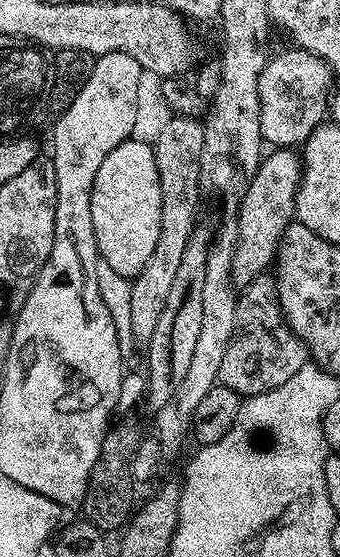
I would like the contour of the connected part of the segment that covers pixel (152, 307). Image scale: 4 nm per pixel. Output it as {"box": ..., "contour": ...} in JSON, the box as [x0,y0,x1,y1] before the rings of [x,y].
{"box":[131,115,205,344],"contour":[[[173,115],[161,138],[151,143],[155,153],[155,165],[159,169],[159,193],[161,194],[161,212],[159,213],[159,241],[155,241],[155,250],[147,265],[137,278],[132,280],[131,293],[131,333],[136,342],[148,344],[151,333],[159,325],[159,316],[167,306],[173,282],[183,261],[183,252],[187,241],[191,241],[194,231],[198,230],[197,206],[201,203],[203,176],[201,158],[205,125],[200,118],[191,115]]]}

